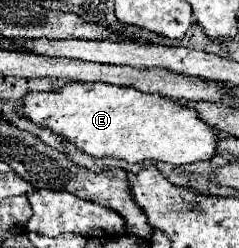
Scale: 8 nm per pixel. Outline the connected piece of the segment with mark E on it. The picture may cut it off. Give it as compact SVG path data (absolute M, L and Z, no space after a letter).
M73 81L73 83L65 83L57 87L55 91L29 93L21 99L19 115L53 131L55 135L73 143L77 149L81 149L89 157L95 157L95 159L115 157L127 163L143 163L151 159L151 161L165 161L171 165L189 165L195 161L211 159L215 155L215 143L219 139L219 131L203 123L197 117L197 111L189 109L187 105L161 97L161 95L141 93L133 87L117 87L117 85L107 85L107 83Z

